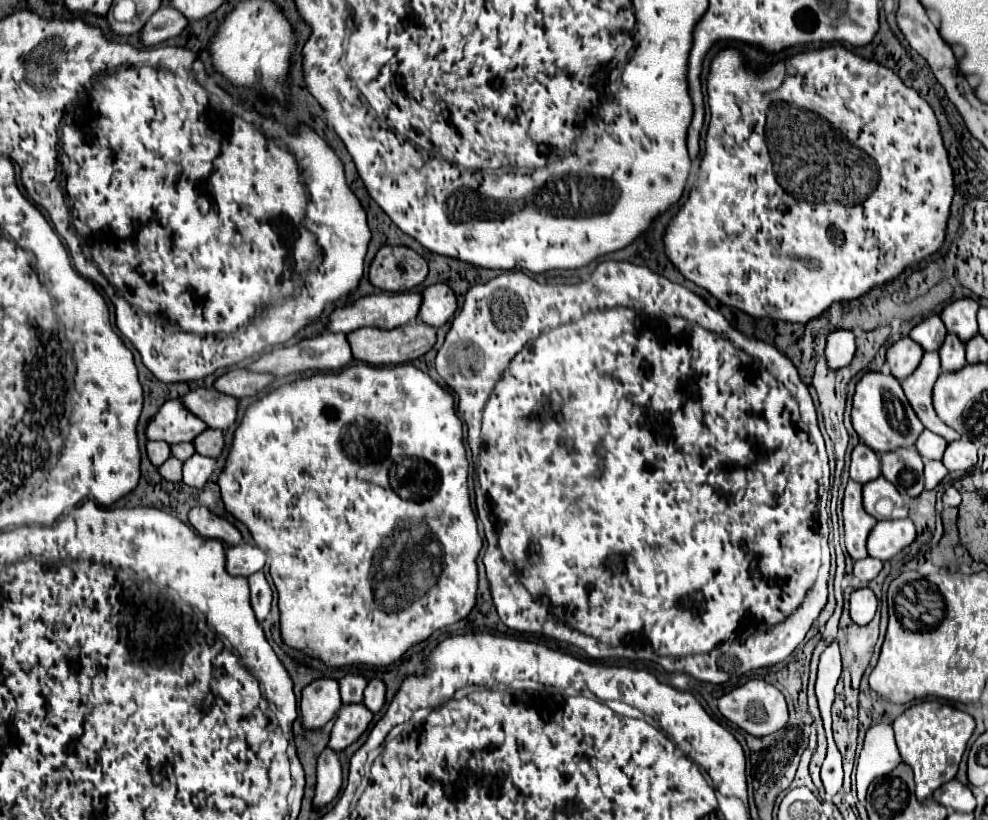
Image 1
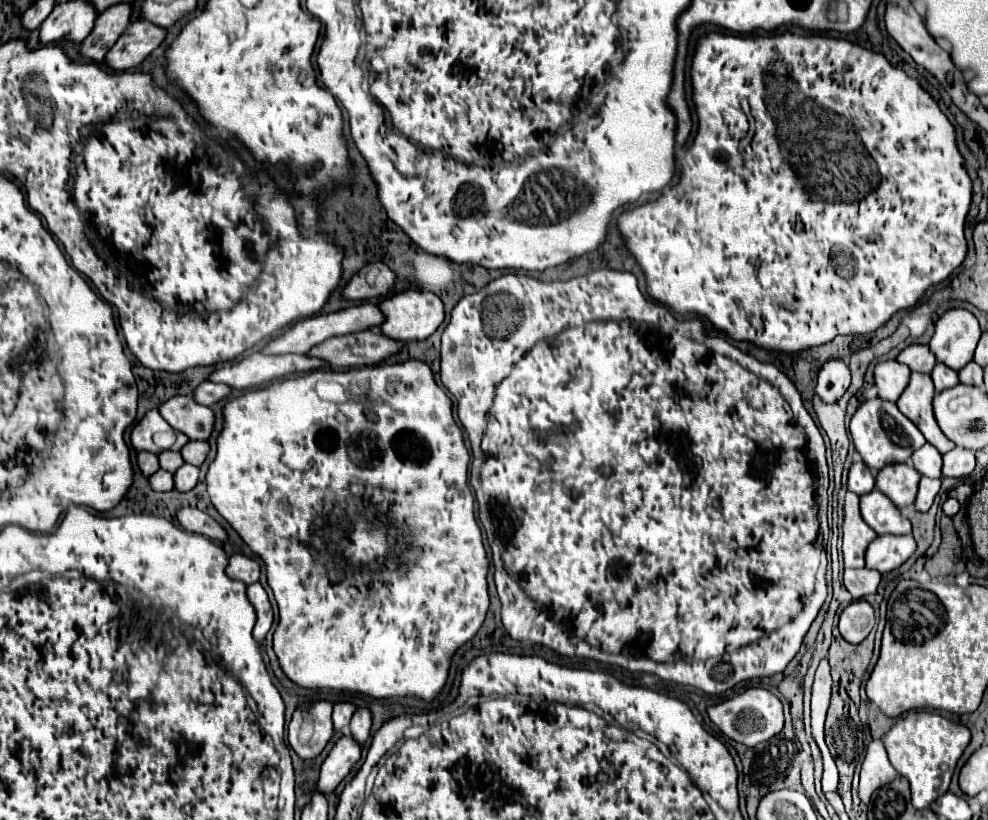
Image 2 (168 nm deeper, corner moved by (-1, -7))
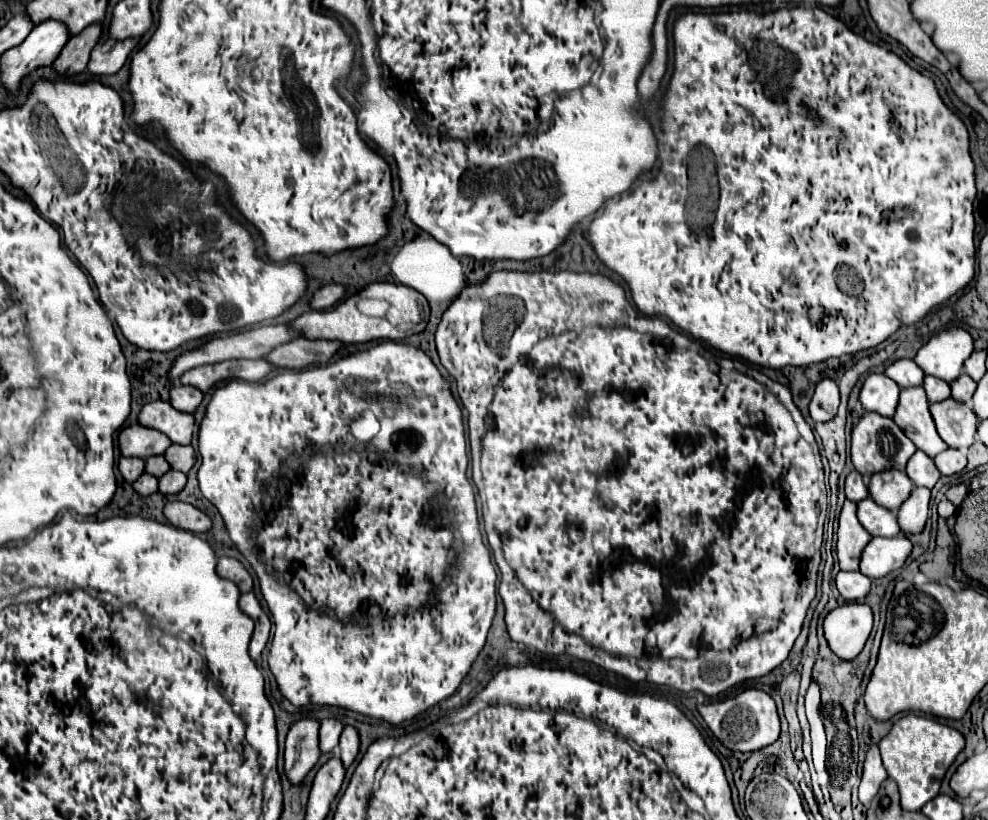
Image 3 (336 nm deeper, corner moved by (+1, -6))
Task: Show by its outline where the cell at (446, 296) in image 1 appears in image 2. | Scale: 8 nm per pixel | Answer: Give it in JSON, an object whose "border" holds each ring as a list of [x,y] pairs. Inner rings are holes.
{"border":[[[417,289],[399,291],[399,293],[393,293],[391,297],[383,299],[377,307],[383,309],[383,317],[385,317],[385,321],[379,325],[379,331],[385,337],[395,339],[395,341],[403,341],[403,343],[427,339],[429,335],[433,335],[433,331],[445,319],[441,299],[437,295],[433,295],[433,293],[429,293],[429,291],[417,291]]]}

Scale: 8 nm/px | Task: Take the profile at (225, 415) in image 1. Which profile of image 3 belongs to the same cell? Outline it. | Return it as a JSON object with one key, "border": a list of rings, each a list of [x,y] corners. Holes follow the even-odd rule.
{"border":[[[169,402],[145,404],[139,422],[147,428],[155,428],[171,438],[175,444],[191,444],[195,432],[195,416],[189,412],[177,412]]]}

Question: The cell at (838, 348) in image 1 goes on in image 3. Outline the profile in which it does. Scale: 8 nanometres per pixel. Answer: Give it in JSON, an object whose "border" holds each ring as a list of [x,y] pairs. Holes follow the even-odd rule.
{"border":[[[823,378],[817,384],[809,404],[811,418],[815,422],[827,422],[837,414],[837,406],[839,406],[839,386],[833,378]]]}

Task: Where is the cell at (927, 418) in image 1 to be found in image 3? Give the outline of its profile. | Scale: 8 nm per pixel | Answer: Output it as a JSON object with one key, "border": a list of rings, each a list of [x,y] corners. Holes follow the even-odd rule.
{"border":[[[923,386],[901,390],[899,406],[893,420],[913,440],[913,444],[919,450],[927,452],[931,458],[947,450],[947,444],[937,436],[937,430],[929,412],[929,400],[925,396]]]}

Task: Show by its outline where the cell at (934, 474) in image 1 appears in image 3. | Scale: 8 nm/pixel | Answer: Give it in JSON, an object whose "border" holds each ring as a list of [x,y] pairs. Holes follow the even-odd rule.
{"border":[[[919,486],[913,488],[911,496],[903,502],[903,506],[897,514],[903,534],[923,530],[923,526],[927,522],[927,514],[929,514],[929,498],[931,498],[929,488],[919,488]]]}

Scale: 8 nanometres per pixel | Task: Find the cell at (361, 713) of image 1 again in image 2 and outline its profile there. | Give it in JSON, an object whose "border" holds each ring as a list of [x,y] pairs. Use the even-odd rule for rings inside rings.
{"border":[[[349,735],[341,737],[321,765],[317,791],[323,795],[333,793],[337,785],[349,775],[351,767],[359,761],[359,757],[361,757],[361,747],[355,745],[355,741],[351,741]]]}

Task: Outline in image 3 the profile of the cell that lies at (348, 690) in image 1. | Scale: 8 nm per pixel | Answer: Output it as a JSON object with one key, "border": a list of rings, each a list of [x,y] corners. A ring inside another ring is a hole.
{"border":[[[325,718],[325,720],[321,720],[321,730],[319,730],[321,752],[331,752],[331,750],[337,748],[341,730],[343,730],[341,720],[337,720],[337,718]]]}

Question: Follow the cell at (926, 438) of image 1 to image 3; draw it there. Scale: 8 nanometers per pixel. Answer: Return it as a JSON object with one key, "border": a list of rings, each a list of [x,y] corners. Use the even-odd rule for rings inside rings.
{"border":[[[917,450],[911,460],[907,462],[907,476],[911,478],[911,482],[915,486],[927,486],[927,488],[933,488],[935,482],[939,480],[939,470],[933,462],[931,456],[925,456],[925,452]]]}

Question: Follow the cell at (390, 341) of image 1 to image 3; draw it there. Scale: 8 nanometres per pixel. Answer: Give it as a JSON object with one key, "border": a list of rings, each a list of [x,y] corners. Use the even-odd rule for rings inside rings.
{"border":[[[297,338],[289,344],[277,346],[267,360],[279,368],[307,368],[311,364],[327,364],[345,344],[337,340],[309,340]]]}

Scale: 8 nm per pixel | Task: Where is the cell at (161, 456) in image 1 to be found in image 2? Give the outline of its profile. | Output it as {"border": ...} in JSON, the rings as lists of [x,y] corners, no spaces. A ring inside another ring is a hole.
{"border":[[[141,451],[141,453],[137,453],[137,465],[145,477],[151,477],[159,469],[159,459],[153,453]]]}

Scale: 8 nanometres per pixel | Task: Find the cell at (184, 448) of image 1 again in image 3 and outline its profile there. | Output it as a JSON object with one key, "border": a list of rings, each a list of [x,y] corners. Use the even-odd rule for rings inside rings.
{"border":[[[151,456],[151,458],[145,460],[145,472],[153,474],[157,478],[163,476],[165,472],[169,472],[169,470],[171,470],[171,466],[169,466],[169,462],[163,456]]]}

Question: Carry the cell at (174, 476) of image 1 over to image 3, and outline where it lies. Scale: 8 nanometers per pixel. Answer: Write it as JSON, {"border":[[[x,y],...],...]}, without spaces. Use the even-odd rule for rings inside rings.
{"border":[[[145,472],[145,474],[141,474],[141,476],[133,482],[133,488],[135,488],[139,494],[149,496],[149,494],[155,494],[155,492],[159,490],[159,480],[153,478],[153,476],[149,476],[149,474]]]}

